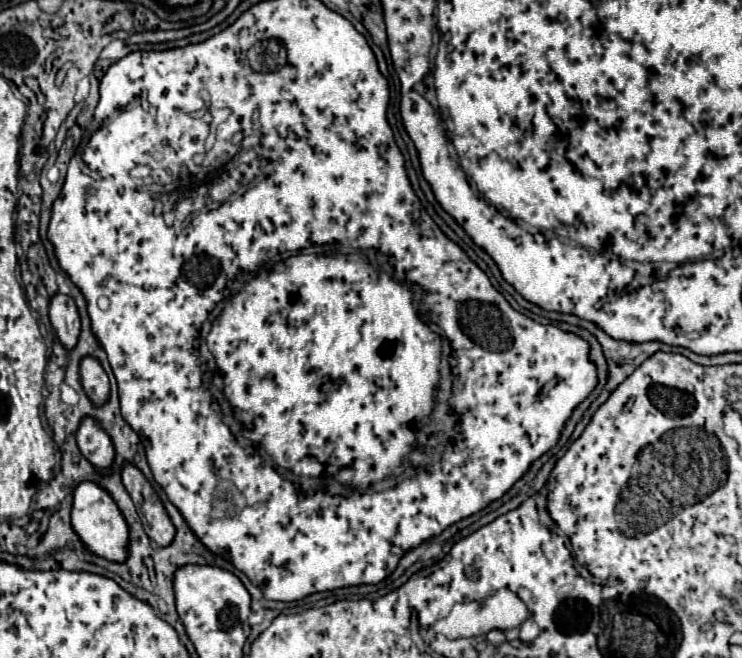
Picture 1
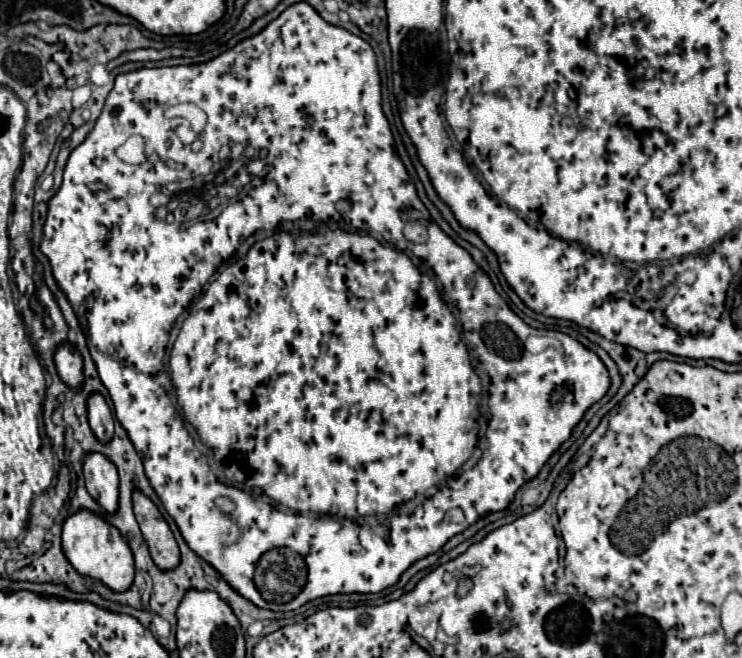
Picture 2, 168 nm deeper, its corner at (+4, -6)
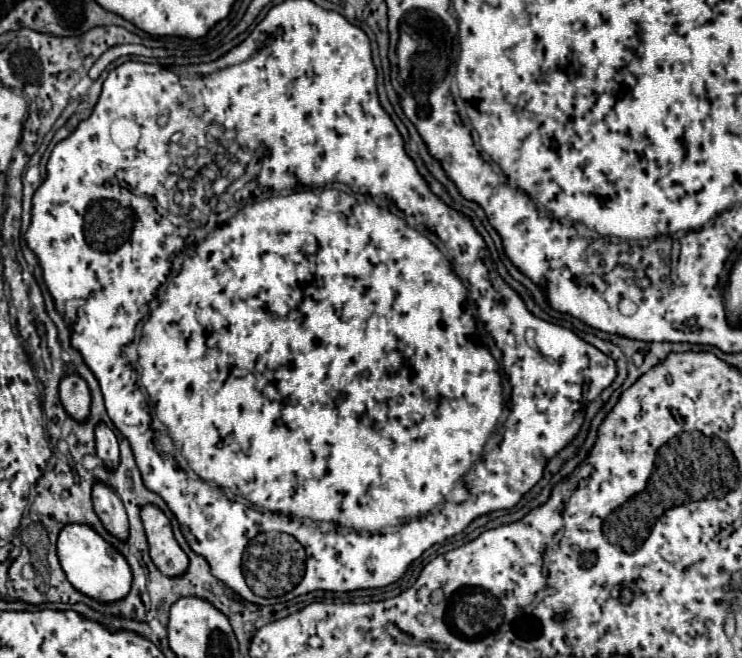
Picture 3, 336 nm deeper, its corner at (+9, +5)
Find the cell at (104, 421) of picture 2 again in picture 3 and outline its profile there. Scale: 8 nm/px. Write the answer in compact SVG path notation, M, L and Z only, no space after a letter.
M97 423L95 425L95 443L97 443L97 457L103 459L109 467L117 467L119 463L119 445L115 433L105 425Z

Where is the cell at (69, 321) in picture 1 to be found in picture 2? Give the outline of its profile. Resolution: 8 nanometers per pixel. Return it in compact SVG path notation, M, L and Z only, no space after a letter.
M64 344L56 350L56 368L60 380L70 388L82 388L84 384L84 372L82 372L82 356L72 344Z

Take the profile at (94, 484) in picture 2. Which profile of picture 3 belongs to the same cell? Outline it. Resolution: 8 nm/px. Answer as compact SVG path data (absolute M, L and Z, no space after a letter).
M95 481L93 485L93 507L95 513L99 515L99 519L103 521L105 529L109 533L113 533L119 539L125 539L129 533L127 529L127 513L123 509L121 499L117 497L115 489L109 487L103 481Z

